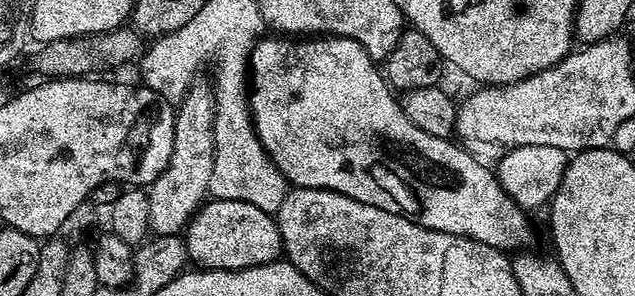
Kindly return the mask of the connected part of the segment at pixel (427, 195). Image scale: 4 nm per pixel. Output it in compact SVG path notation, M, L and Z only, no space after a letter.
M284 34L271 35L265 35L257 40L256 46L252 50L250 61L252 124L256 128L262 146L268 152L269 158L278 166L278 170L288 180L289 185L297 188L321 188L338 194L346 194L346 198L373 204L382 210L390 210L390 214L405 216L430 230L465 236L501 250L509 250L508 248L520 250L529 245L526 244L532 238L532 224L528 221L529 213L525 209L519 208L514 202L514 198L510 198L506 194L495 171L479 156L471 156L465 148L460 147L459 143L443 136L426 134L426 130L418 130L418 126L414 126L414 122L410 122L410 118L404 113L403 103L390 87L383 71L378 67L377 61L373 60L370 54L366 54L366 50L361 44L354 42L349 36L323 35L319 38L289 38Z

